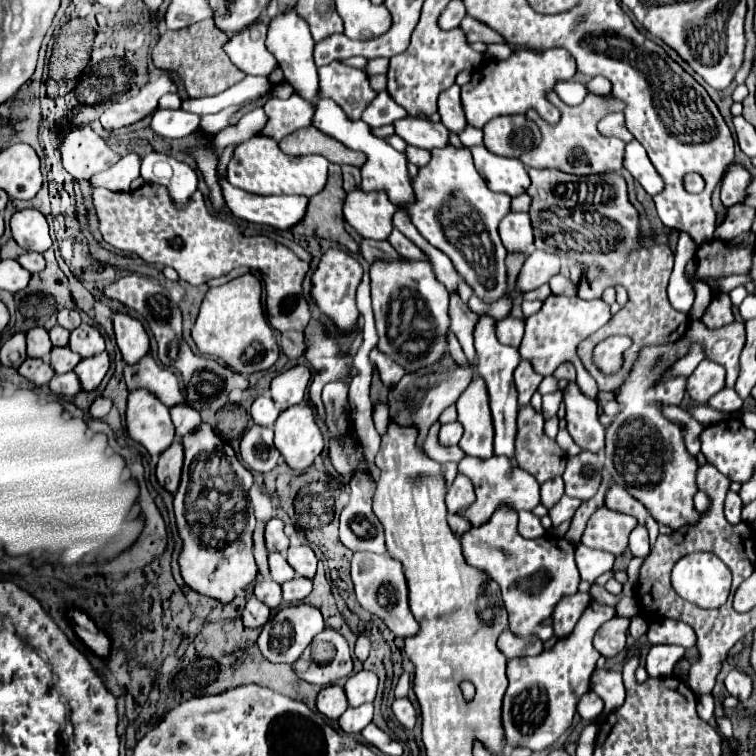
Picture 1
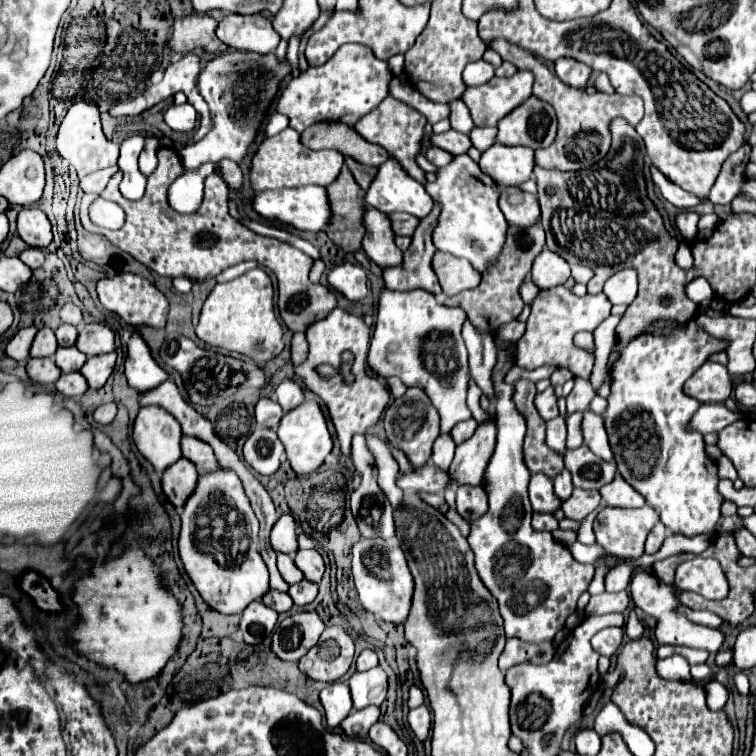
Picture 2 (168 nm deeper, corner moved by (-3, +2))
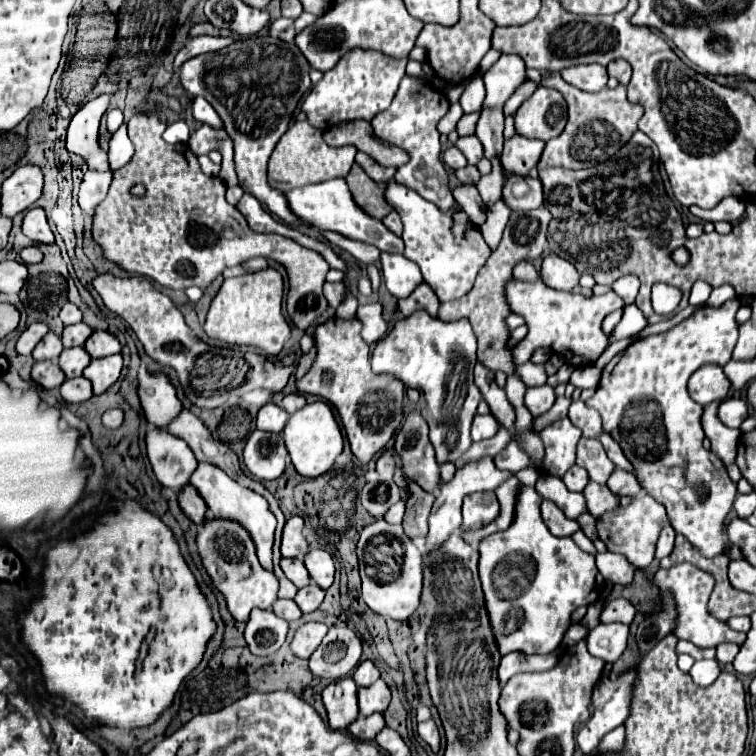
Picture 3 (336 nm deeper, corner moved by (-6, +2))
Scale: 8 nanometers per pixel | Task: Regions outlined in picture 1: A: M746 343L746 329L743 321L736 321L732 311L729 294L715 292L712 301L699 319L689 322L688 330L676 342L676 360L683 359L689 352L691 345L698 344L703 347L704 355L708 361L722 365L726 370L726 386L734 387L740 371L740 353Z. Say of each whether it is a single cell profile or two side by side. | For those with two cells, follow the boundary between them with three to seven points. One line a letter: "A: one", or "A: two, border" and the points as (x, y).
A: two, border (699, 318), (711, 329), (735, 321)

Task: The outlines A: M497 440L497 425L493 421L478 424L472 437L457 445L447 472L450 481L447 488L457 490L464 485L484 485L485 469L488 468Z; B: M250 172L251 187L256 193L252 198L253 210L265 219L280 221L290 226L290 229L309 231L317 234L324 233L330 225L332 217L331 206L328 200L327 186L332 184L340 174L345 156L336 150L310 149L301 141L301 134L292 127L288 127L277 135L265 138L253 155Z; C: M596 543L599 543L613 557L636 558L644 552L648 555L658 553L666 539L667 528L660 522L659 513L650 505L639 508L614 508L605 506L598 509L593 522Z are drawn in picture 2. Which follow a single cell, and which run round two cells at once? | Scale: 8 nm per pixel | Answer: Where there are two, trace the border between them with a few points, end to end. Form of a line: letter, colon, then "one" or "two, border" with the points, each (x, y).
A: one
B: two, border (326, 187), (312, 184), (266, 189), (256, 193)
C: two, border (659, 522), (649, 531), (645, 538), (645, 551)

